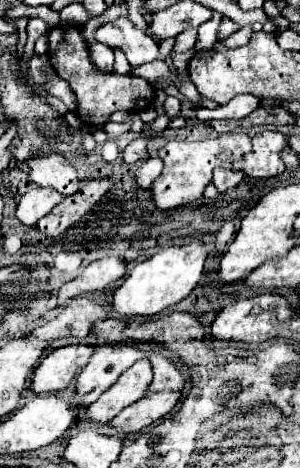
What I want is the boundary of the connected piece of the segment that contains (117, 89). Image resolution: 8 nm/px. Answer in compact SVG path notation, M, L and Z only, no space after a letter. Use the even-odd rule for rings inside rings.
M58 25L56 29L52 29L50 37L48 37L48 55L50 55L50 63L54 67L54 71L70 83L70 89L74 91L76 99L78 99L78 117L92 127L102 127L108 123L110 115L114 111L142 111L146 107L152 105L154 101L154 87L142 79L142 77L134 77L134 75L118 75L118 73L100 73L88 55L88 47L82 39L80 27L78 25Z

